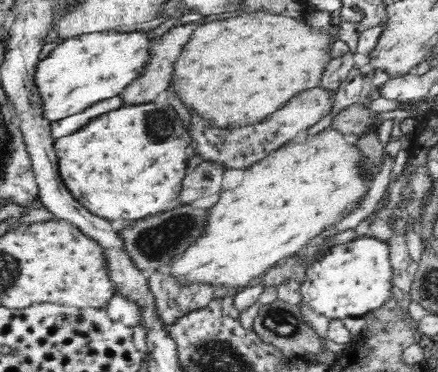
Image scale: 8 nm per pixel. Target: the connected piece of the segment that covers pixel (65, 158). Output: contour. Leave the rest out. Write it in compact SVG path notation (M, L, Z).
M158 98L152 104L124 106L98 118L90 120L84 128L70 136L56 140L56 152L60 160L60 172L70 188L70 192L86 204L90 212L106 220L142 220L146 216L164 212L180 196L182 180L186 176L188 142L184 140L184 122L178 118L176 110Z

